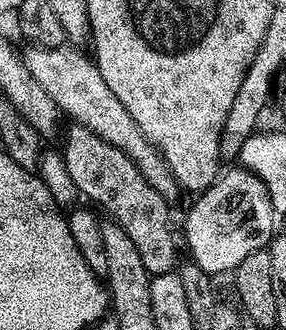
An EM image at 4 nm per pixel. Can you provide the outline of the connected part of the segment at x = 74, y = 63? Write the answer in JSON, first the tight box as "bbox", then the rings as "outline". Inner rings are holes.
{"bbox":[22,44,182,204],"outline":[[[65,44],[58,48],[46,48],[45,46],[32,46],[23,51],[22,57],[26,68],[30,68],[30,76],[38,80],[38,85],[46,91],[46,96],[54,100],[54,104],[59,108],[61,115],[65,119],[71,120],[77,126],[85,126],[94,136],[102,136],[106,144],[114,144],[118,152],[126,152],[130,160],[146,176],[150,188],[158,192],[169,204],[175,203],[175,198],[182,194],[182,187],[170,172],[166,160],[161,156],[160,150],[154,143],[148,141],[148,137],[134,124],[134,116],[122,108],[122,103],[114,92],[102,80],[102,72],[98,72],[95,61],[91,57],[84,55],[83,49],[71,44]]]}

